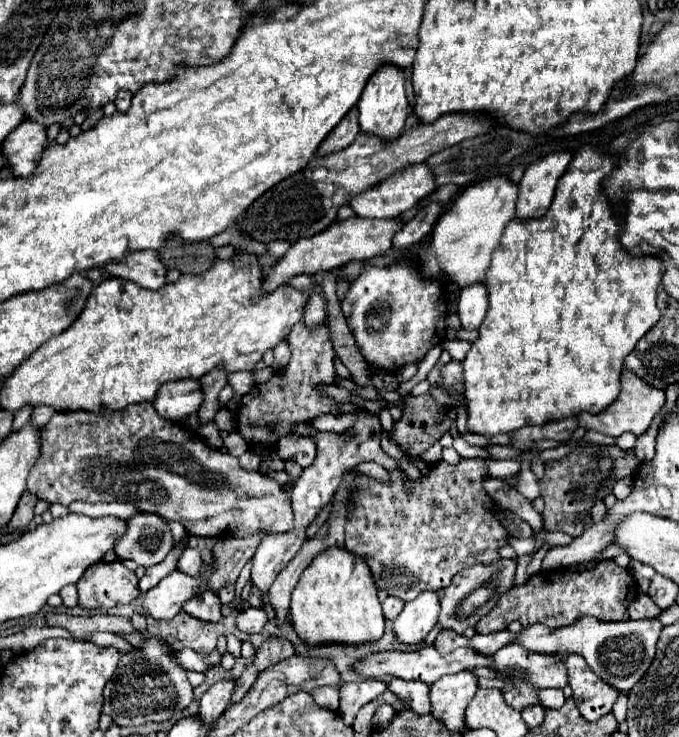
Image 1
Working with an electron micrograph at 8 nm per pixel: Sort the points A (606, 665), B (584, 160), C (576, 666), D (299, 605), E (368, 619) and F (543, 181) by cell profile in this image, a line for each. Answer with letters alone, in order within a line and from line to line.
A
B
C
D E
F

